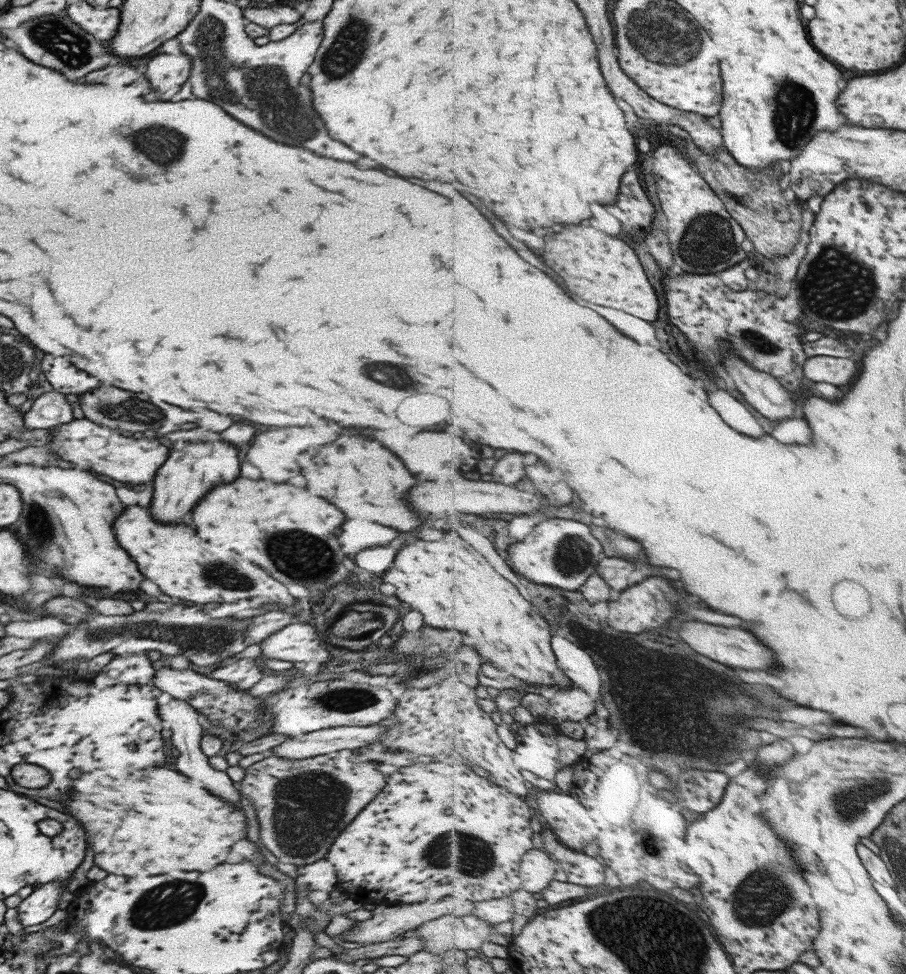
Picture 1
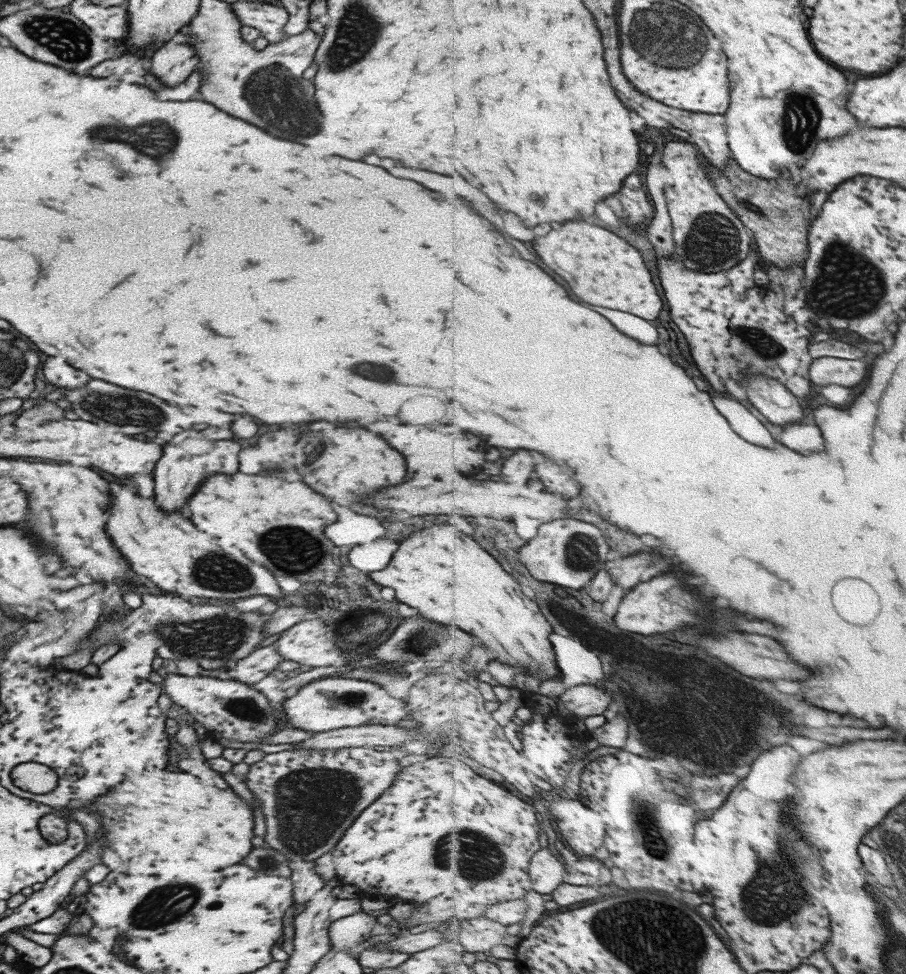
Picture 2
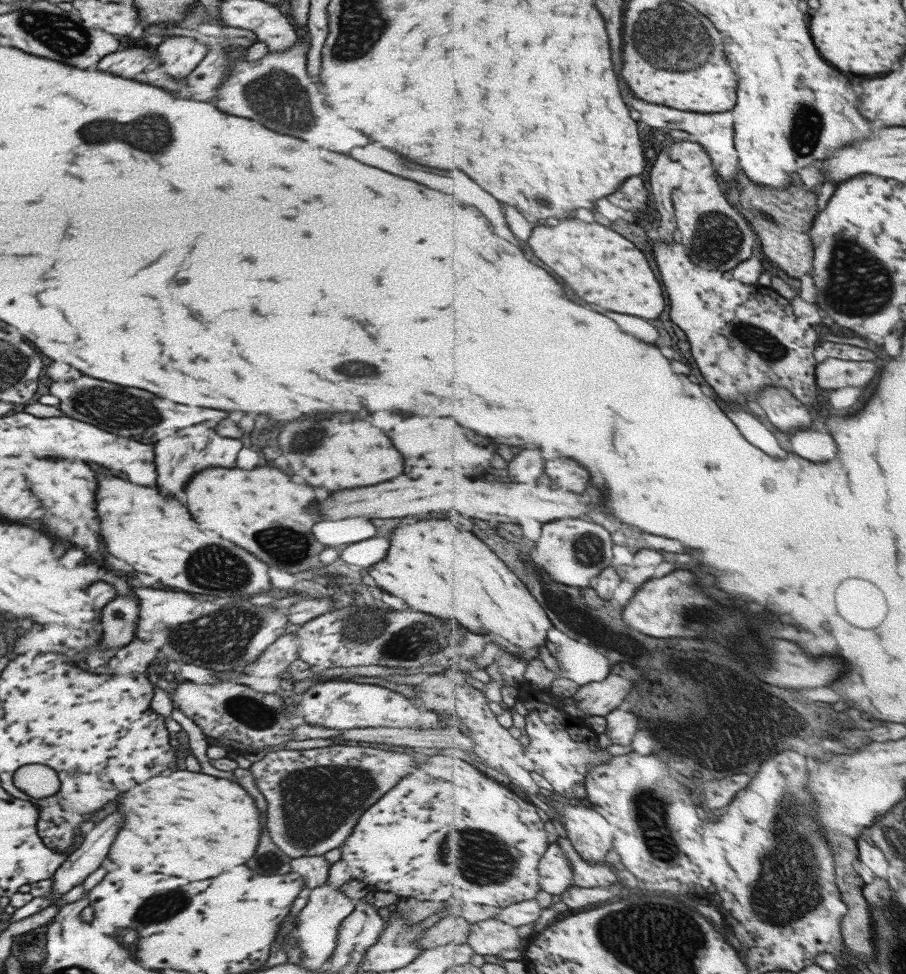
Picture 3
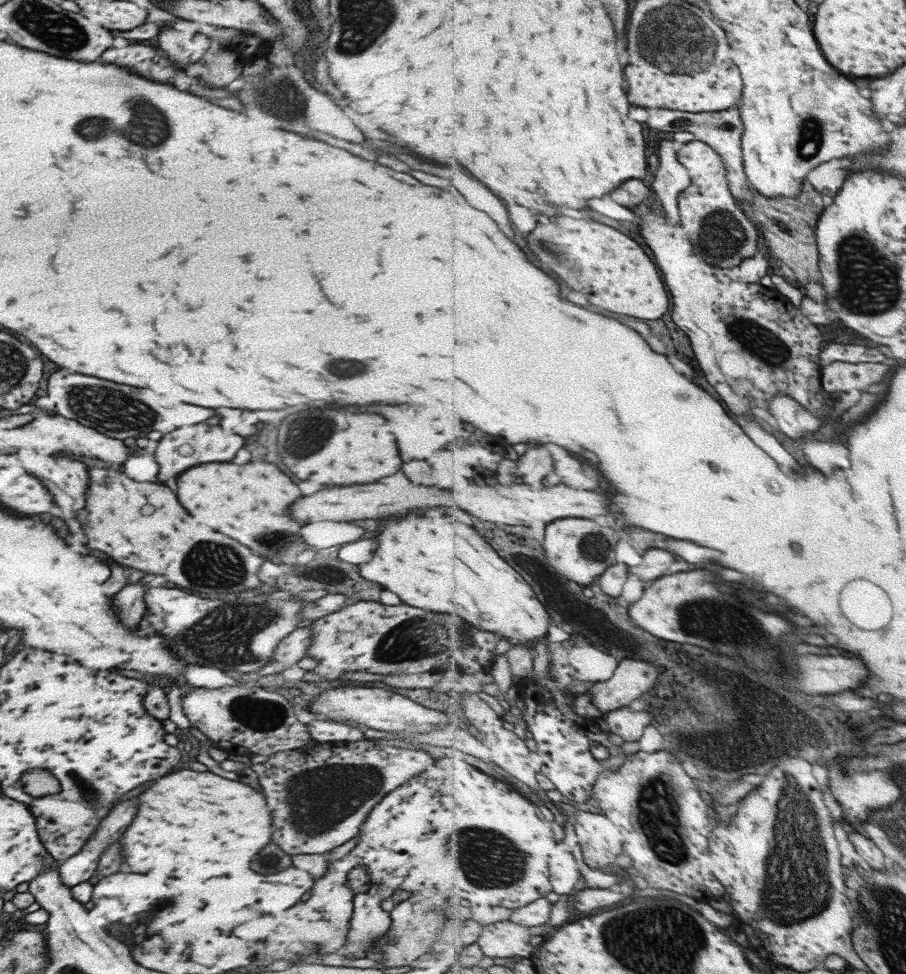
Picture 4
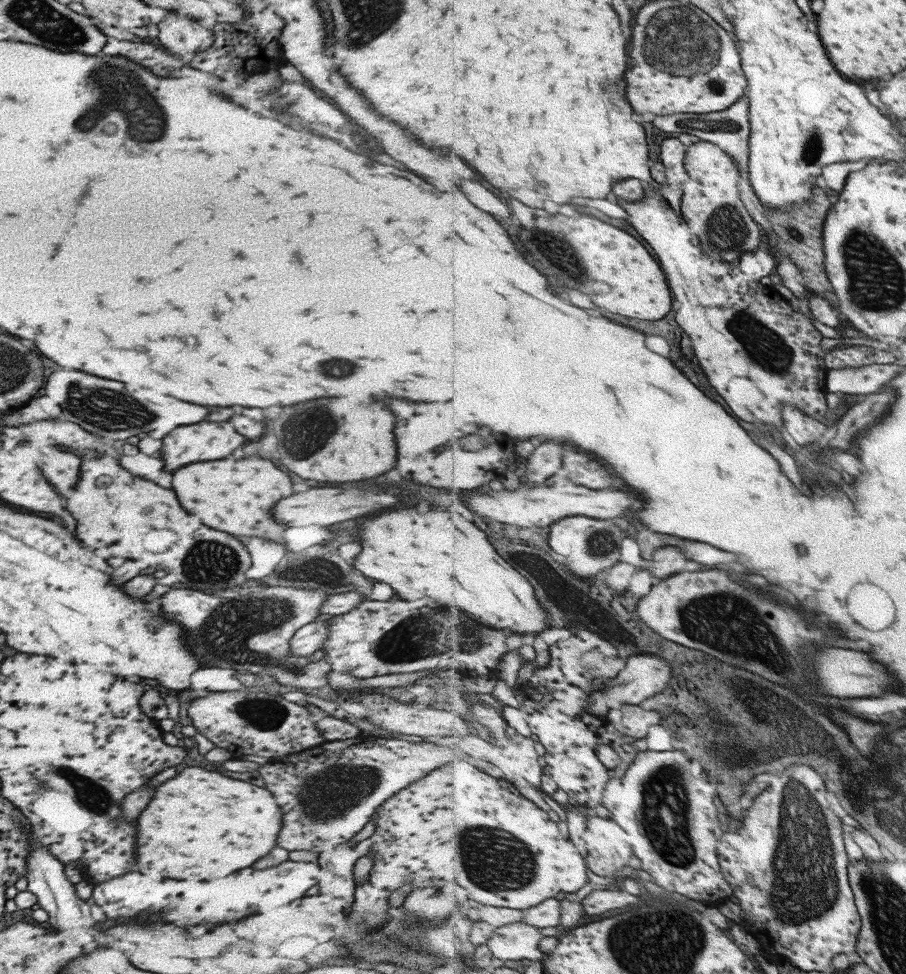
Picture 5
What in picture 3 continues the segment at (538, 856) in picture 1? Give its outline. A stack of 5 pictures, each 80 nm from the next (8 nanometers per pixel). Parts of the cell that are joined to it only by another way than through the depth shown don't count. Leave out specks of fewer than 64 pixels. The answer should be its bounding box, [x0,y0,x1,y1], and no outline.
[540,842,575,895]

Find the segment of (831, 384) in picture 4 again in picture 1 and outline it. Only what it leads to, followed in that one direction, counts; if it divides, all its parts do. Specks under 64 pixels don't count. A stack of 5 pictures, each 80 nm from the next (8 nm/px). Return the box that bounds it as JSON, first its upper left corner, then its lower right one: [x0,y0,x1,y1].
[804,356,859,388]

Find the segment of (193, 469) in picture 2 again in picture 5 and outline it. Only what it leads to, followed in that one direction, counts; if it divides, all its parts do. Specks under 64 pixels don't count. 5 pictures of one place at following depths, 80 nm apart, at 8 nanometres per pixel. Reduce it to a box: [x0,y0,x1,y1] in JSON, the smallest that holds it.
[161,422,243,470]

